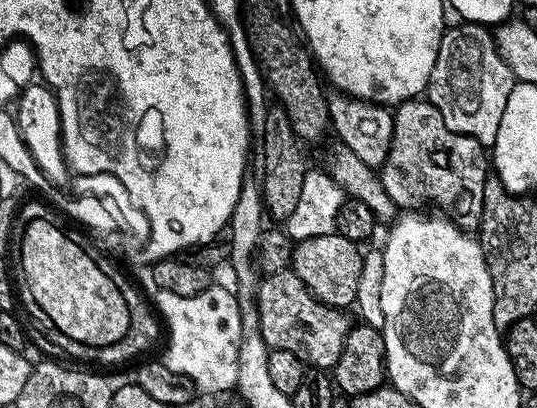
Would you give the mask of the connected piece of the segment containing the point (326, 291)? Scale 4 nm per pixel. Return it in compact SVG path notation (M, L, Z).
M332 233L298 240L291 254L290 270L295 271L297 277L301 277L303 286L325 305L351 309L356 306L363 258L364 252L360 244L344 235Z

